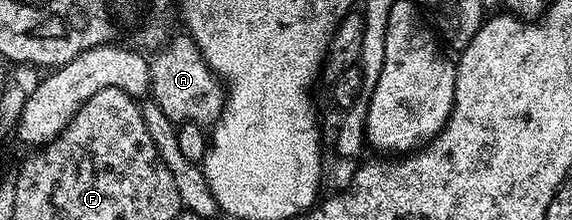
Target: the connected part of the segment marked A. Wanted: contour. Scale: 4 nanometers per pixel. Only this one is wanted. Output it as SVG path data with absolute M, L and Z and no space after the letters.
M187 35L173 36L168 44L160 46L151 54L148 67L150 97L166 111L171 121L190 125L215 126L224 110L225 86L208 68L204 52L196 40Z

